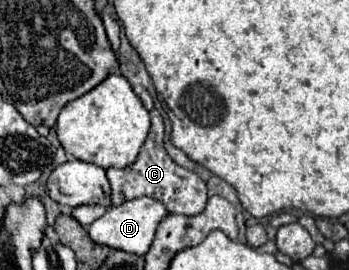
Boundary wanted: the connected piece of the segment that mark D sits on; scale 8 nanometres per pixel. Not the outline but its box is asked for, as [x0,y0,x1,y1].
[88,198,168,254]

